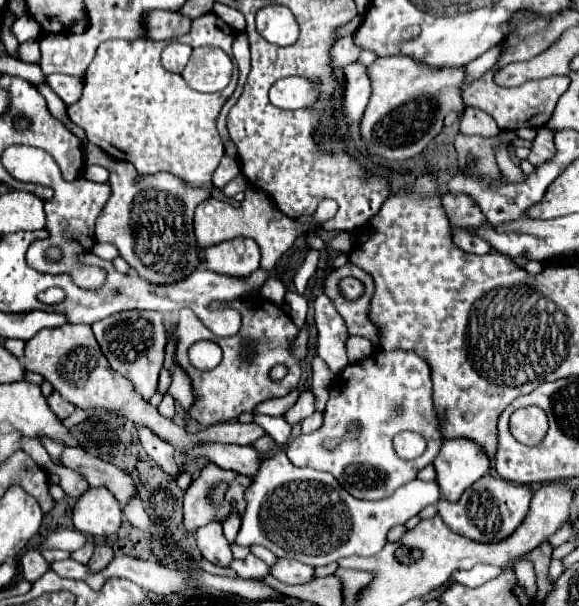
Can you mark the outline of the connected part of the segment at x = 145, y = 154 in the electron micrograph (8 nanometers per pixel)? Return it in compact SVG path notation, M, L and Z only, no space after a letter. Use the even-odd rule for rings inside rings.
M108 40L98 46L98 52L84 74L82 98L68 106L68 116L74 124L86 130L88 140L100 146L116 160L132 162L138 174L154 174L166 170L188 184L206 186L212 180L212 172L220 164L225 149L216 132L216 114L220 114L224 102L232 96L239 70L235 67L231 81L222 94L198 94L192 90L180 74L164 70L160 64L160 52L168 42L154 40Z

